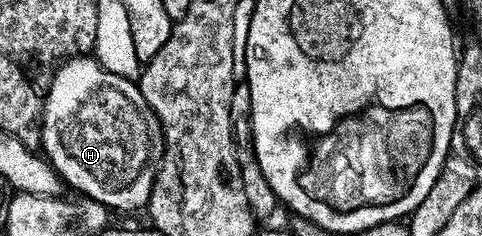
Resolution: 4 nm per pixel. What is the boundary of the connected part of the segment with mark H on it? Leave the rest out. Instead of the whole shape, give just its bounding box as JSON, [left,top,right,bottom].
[38,56,164,212]

